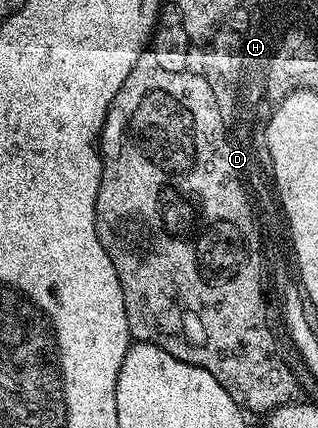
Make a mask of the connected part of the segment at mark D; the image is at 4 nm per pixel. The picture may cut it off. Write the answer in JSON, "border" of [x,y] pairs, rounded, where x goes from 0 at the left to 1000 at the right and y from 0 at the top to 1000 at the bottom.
{"border":[[[443,145],[431,150],[425,164],[403,175],[396,192],[384,192],[384,201],[371,210],[358,238],[340,250],[340,271],[327,280],[327,299],[314,308],[308,329],[314,376],[321,379],[321,425],[314,428],[308,463],[302,465],[302,535],[308,537],[308,556],[333,584],[333,593],[346,593],[346,612],[358,612],[358,631],[371,640],[371,659],[384,668],[384,706],[396,715],[396,752],[403,755],[406,787],[412,787],[418,797],[447,804],[497,808],[509,818],[522,818],[522,827],[535,827],[572,846],[597,846],[610,855],[623,855],[635,864],[673,874],[673,883],[686,883],[686,893],[704,904],[711,921],[723,921],[723,930],[736,930],[736,939],[755,946],[758,956],[767,958],[777,958],[783,949],[811,949],[811,925],[774,925],[774,888],[755,888],[755,883],[843,883],[843,874],[849,874],[849,879],[862,874],[862,855],[874,855],[874,850],[862,850],[862,846],[849,850],[849,846],[836,841],[836,832],[824,836],[818,617],[805,617],[805,551],[896,551],[909,540],[899,530],[899,516],[881,481],[874,425],[862,416],[862,379],[849,369],[849,320],[852,306],[843,290],[830,290],[821,299],[792,299],[792,308],[780,308],[780,318],[755,318],[755,308],[742,308],[742,299],[692,299],[686,243],[676,231],[667,231],[667,217],[657,215],[651,196],[642,196],[635,187],[607,185],[607,178],[544,175],[535,164],[509,164],[509,154],[497,154],[487,145]]]}

